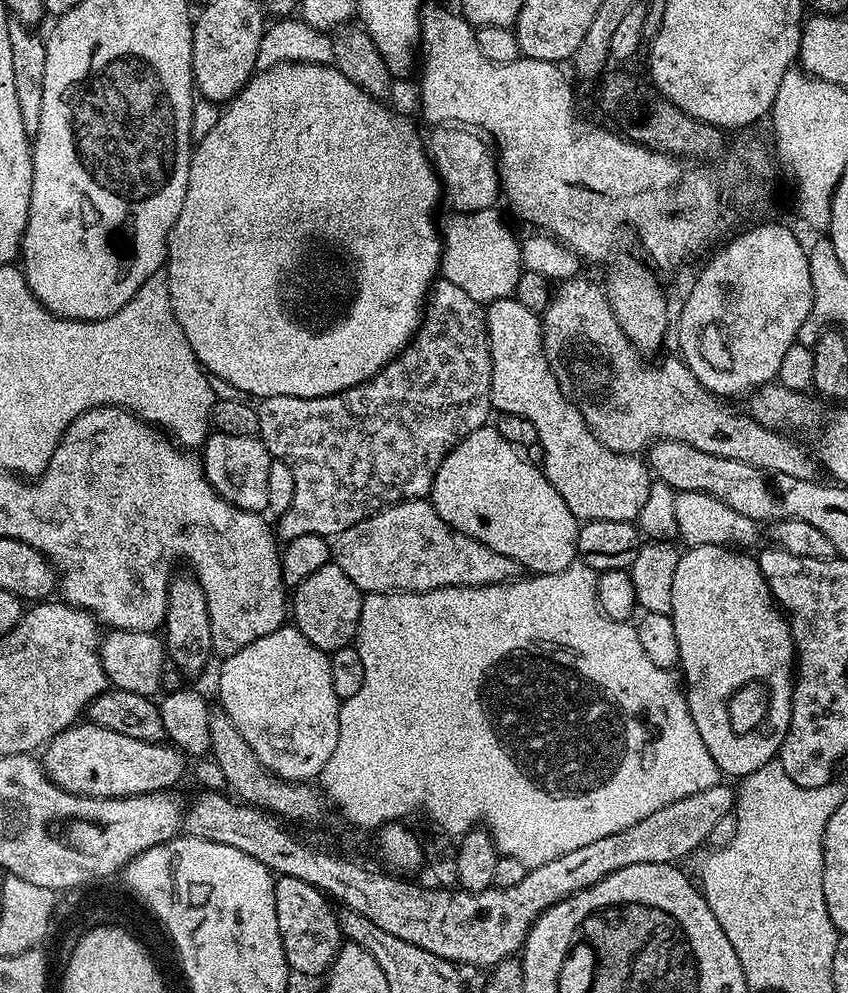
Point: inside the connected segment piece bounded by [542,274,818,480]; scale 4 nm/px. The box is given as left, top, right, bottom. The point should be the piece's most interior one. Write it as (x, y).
(629, 405)

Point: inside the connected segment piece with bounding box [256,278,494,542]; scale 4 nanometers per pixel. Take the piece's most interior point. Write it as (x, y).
(352, 454)

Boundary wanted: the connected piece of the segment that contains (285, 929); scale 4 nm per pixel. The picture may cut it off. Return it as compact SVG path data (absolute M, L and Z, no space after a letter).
M281 876L274 886L274 906L278 914L278 934L282 934L289 969L304 976L323 977L340 952L342 943L337 909L329 897L310 886L310 882L302 882L302 878Z

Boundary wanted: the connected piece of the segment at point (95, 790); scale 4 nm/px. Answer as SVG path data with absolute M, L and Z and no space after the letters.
M91 722L77 723L48 741L42 749L42 763L45 774L75 796L121 797L168 792L186 776L186 757L171 743L142 742Z

